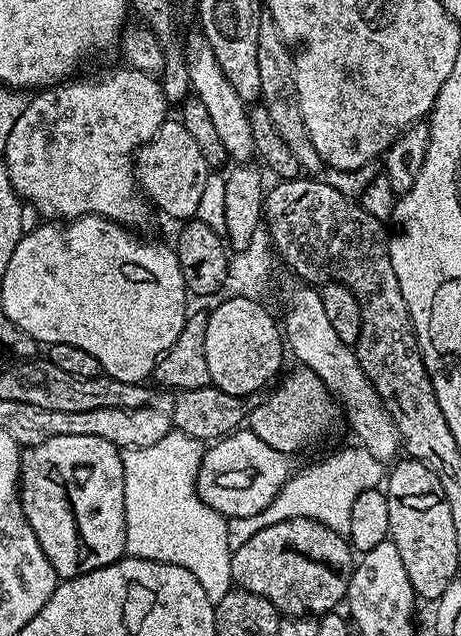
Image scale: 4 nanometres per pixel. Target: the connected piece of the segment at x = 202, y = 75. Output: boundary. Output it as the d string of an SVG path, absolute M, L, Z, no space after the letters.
M194 31L187 37L185 35L184 41L193 96L198 97L200 103L204 103L204 108L208 110L212 124L216 126L220 140L224 143L227 158L234 163L253 162L256 150L252 143L252 123L247 102L242 101L240 95L236 95L236 90L232 87L232 83L228 83L224 71L220 71L220 63L216 63L216 55L212 55L212 47L203 33Z

